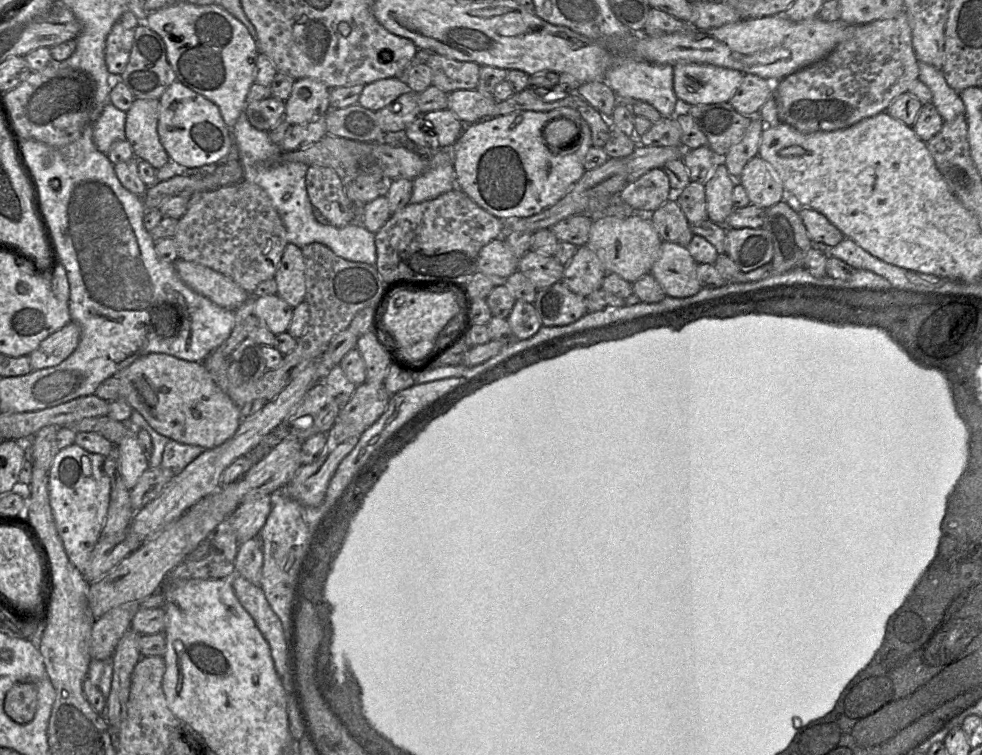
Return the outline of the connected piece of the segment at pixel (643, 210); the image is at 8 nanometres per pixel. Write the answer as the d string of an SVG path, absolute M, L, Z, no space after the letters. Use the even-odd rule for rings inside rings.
M655 168L628 183L619 193L636 214L651 214L674 196L668 175L662 168Z

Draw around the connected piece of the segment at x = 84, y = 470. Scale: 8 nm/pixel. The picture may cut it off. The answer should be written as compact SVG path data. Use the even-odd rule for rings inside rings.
M73 443L59 450L49 470L50 505L68 558L83 572L101 536L110 503L111 482L103 470L105 457Z

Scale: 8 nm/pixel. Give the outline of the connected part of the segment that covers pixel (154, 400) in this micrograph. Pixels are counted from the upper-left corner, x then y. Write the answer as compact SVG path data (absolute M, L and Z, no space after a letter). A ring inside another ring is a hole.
M150 353L139 357L114 376L120 381L124 400L133 410L137 410L154 430L174 441L211 449L230 439L242 421L240 408L216 385L202 362Z

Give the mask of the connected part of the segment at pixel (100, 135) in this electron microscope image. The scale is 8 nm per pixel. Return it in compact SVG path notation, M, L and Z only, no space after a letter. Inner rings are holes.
M111 103L104 106L93 124L93 141L100 152L107 155L115 141L126 139L125 121L126 112L119 110Z

